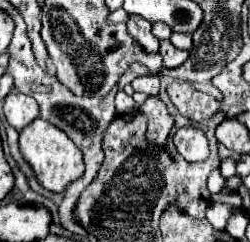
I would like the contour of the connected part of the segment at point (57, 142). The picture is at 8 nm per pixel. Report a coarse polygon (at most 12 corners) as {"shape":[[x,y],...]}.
{"shape":[[43,118],[19,148],[41,186],[63,192],[83,174],[83,154]]}

